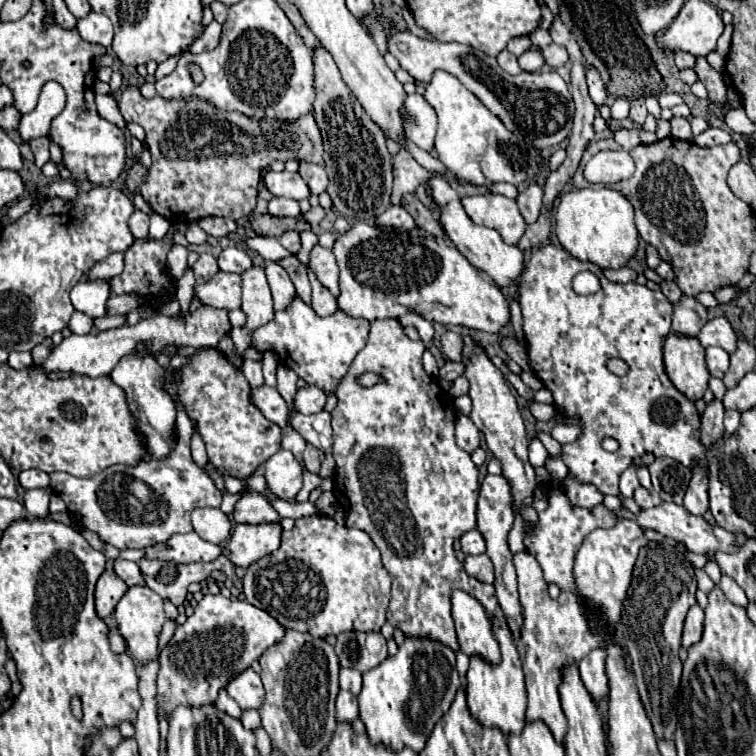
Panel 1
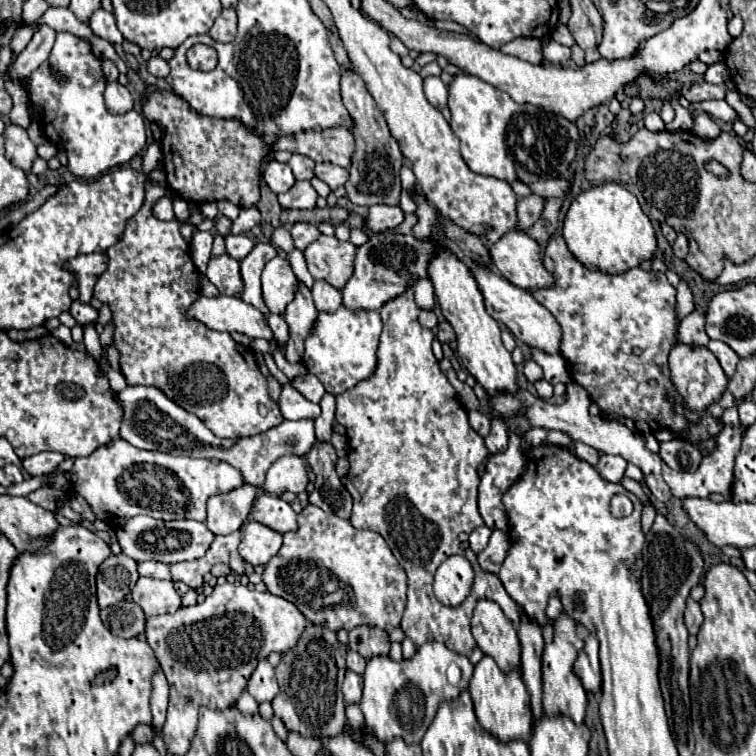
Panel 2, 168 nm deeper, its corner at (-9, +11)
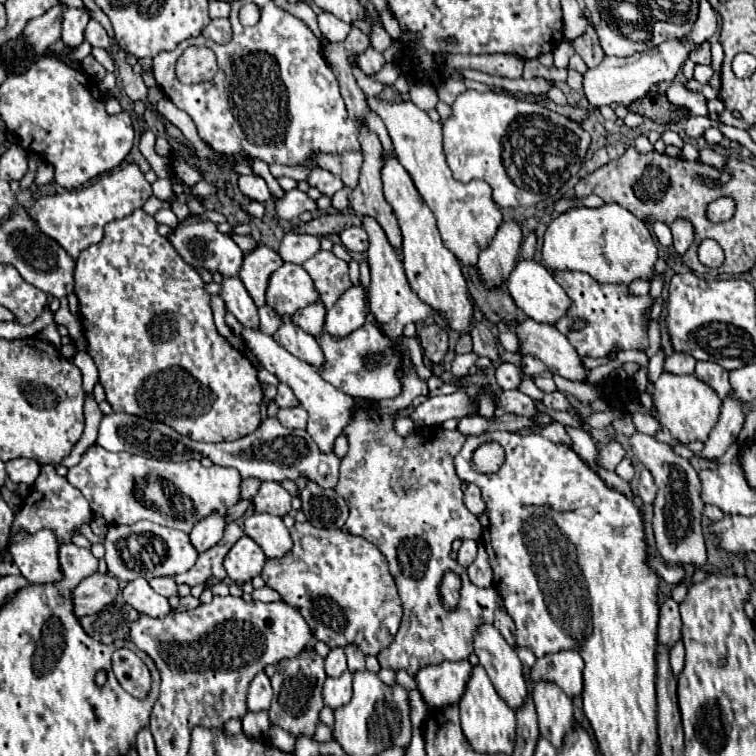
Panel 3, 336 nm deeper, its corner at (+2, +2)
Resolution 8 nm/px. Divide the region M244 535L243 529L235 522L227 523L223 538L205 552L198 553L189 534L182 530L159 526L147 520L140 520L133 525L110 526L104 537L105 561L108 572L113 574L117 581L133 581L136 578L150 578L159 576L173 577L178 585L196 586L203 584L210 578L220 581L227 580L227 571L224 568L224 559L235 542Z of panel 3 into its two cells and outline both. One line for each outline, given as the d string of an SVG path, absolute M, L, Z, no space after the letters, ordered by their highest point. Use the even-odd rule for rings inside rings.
M140 520L133 525L110 526L103 541L108 572L113 574L117 581L127 583L136 578L149 581L150 578L159 576L174 577L193 568L198 557L189 534L147 520Z
M235 522L227 523L223 538L205 552L198 553L195 565L187 572L182 572L173 577L178 585L196 586L203 584L210 578L220 581L227 580L227 571L224 568L224 559L235 542L244 535L243 529Z

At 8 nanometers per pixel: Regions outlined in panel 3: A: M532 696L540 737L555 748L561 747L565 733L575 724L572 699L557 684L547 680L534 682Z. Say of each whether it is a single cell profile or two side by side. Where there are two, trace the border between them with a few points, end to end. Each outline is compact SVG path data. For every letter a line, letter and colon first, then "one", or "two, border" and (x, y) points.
A: one

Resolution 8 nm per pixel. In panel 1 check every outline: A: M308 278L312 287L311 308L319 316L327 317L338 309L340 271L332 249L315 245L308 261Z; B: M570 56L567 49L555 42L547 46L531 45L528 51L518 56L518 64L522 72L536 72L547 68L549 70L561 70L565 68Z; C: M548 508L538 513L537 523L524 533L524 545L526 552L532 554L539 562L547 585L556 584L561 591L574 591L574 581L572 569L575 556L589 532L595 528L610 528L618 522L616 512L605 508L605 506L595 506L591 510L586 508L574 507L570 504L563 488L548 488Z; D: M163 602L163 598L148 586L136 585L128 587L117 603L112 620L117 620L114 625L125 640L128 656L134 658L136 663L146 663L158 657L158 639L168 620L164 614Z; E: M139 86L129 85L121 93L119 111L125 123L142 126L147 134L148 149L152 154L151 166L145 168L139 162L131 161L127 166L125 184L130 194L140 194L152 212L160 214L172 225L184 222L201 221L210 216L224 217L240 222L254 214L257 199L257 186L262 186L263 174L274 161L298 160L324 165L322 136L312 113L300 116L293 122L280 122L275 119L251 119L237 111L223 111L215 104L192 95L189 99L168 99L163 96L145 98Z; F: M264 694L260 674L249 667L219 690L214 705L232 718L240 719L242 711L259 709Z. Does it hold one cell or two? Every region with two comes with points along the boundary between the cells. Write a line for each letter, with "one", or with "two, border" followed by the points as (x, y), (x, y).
A: two, border (309, 267), (318, 281), (336, 297)
B: two, border (530, 50), (537, 50), (542, 55), (545, 67)
C: one
D: one
E: one
F: two, border (224, 688), (233, 700), (241, 711)

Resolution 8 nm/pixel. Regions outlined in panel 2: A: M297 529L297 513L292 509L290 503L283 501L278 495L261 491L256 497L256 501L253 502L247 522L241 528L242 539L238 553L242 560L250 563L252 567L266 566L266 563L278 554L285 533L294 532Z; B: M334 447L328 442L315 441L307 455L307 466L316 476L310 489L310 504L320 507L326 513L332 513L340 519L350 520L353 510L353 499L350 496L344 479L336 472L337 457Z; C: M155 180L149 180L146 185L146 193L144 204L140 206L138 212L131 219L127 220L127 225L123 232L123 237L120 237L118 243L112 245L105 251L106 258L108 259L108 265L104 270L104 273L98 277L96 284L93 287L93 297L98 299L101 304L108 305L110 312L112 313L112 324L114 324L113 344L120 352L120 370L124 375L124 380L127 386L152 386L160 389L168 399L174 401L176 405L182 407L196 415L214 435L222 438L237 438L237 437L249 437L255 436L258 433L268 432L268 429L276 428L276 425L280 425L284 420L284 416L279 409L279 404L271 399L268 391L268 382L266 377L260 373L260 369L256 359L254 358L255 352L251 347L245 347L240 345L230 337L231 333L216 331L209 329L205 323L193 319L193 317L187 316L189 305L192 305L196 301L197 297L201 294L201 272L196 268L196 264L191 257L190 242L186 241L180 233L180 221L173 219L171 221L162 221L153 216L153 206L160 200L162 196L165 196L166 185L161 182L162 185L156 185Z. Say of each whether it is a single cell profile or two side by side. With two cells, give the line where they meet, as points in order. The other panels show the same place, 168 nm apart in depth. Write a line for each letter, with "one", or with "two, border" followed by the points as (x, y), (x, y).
A: two, border (248, 519), (261, 522), (283, 535)
B: one
C: one

